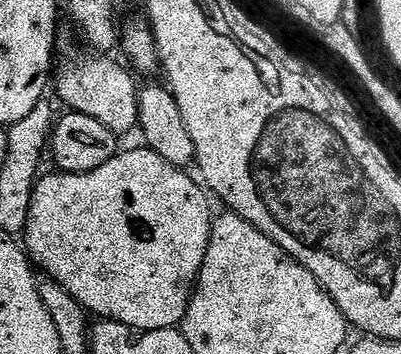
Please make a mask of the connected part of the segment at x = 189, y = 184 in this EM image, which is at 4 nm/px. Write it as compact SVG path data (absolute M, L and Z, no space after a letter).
M147 146L139 147L132 148L129 152L117 151L116 156L110 158L110 162L98 166L98 170L89 172L56 170L53 171L53 176L41 175L33 190L29 220L26 222L22 235L22 244L28 253L28 259L43 275L54 278L54 282L58 282L58 286L62 286L62 290L74 294L74 298L78 298L80 305L93 317L125 324L127 328L131 328L137 333L176 328L183 321L188 304L192 300L196 277L200 275L202 262L206 258L206 250L210 246L214 219L214 211L212 212L211 206L208 205L209 193L195 179L192 181L187 176L189 173L185 169L176 168L170 162L166 162L166 158L158 158L158 154L154 154L154 150L150 150Z

